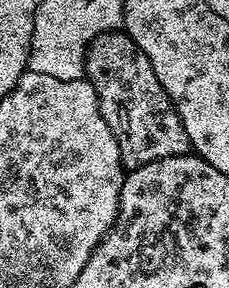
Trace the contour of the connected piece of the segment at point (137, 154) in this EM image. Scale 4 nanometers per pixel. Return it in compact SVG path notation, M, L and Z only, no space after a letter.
M102 32L90 43L86 50L84 76L98 92L100 114L104 114L108 130L116 134L123 169L133 170L160 158L185 156L191 151L182 120L164 86L160 86L152 62L148 62L127 32Z

